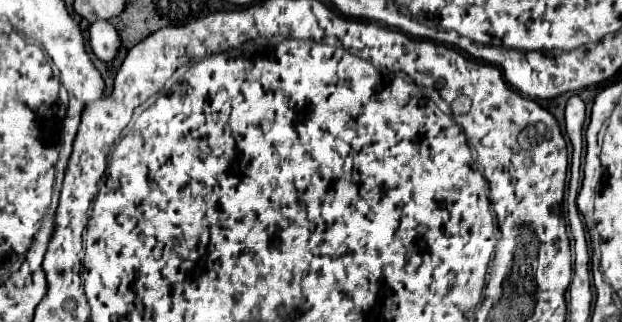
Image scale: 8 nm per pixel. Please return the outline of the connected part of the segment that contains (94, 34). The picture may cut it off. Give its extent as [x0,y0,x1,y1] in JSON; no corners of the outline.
[89,21,121,63]

